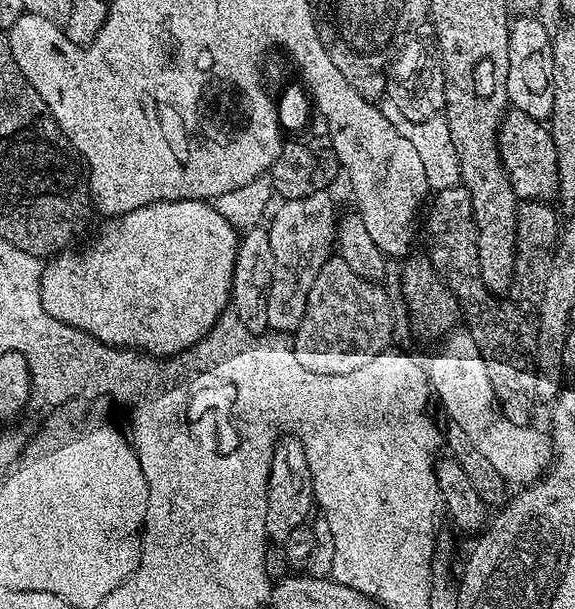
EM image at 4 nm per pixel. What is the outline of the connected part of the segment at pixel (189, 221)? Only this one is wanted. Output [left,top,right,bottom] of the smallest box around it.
[40,200,238,358]

